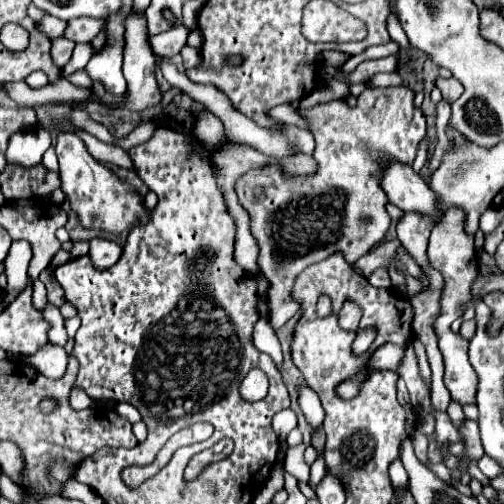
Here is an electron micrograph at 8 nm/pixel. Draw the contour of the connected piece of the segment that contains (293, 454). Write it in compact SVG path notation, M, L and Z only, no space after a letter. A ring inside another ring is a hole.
M304 443L295 447L289 447L286 452L283 467L286 472L297 477L298 481L308 484L310 478L310 466L304 461L305 449L306 445Z

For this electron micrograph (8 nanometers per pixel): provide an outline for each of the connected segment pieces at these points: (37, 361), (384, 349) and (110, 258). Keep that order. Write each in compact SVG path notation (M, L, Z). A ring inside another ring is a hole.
M47 341L35 355L25 357L35 369L39 369L49 379L59 379L67 367L67 353L61 345Z
M381 345L379 349L373 351L373 355L367 361L369 371L379 371L379 369L391 369L397 371L403 359L403 347L399 345Z
M91 239L89 257L91 257L95 269L103 271L103 269L109 269L121 257L121 247L107 239Z

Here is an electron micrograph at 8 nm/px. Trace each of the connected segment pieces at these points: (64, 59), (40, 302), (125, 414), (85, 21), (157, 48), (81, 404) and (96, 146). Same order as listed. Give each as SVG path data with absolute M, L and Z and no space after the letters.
M65 37L53 39L53 47L51 47L51 51L53 51L53 53L51 53L51 55L53 55L53 61L59 63L59 67L67 65L69 59L71 59L71 55L73 55L73 47L75 47L75 43L67 41Z
M29 279L33 285L33 303L35 303L35 309L39 313L43 313L45 305L47 305L47 291L45 291L45 285L37 279Z
M117 403L115 407L113 407L123 419L127 419L127 421L131 421L131 423L137 423L137 421L141 421L141 415L139 415L139 411L133 407L133 405L129 405L129 403Z
M79 17L79 19L71 19L67 23L65 37L75 43L91 43L91 39L95 39L95 35L99 35L99 29L103 29L103 19Z
M179 25L171 31L165 31L165 33L159 33L159 35L151 35L149 41L153 43L153 51L157 57L175 57L179 55L179 51L185 47L185 41L187 41L187 35L191 31L185 27L185 25Z
M73 389L71 391L71 397L69 397L69 403L71 403L71 407L73 409L87 409L87 407L91 407L93 405L93 401L91 401L91 397L83 391L83 389Z
M75 131L75 135L85 143L87 151L89 151L95 159L99 159L99 161L107 161L107 163L113 163L113 165L117 165L117 167L129 167L129 169L133 169L131 159L127 157L127 153L125 153L123 149L115 147L113 143L99 141L97 137L93 137L93 135L85 133L85 131Z

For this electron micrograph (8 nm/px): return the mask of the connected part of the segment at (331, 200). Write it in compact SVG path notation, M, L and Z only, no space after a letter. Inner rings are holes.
M367 87L357 101L357 107L349 107L345 101L329 101L323 105L317 105L309 111L301 113L307 117L311 125L311 133L315 135L317 147L315 147L315 161L319 163L319 169L315 175L307 179L285 179L283 173L273 167L261 167L245 173L237 185L235 191L239 195L239 203L249 211L251 215L251 233L259 243L259 267L267 281L271 283L269 289L269 315L271 315L271 327L279 329L285 325L297 311L299 301L291 297L291 287L295 279L299 277L305 267L295 267L295 257L303 255L309 265L315 265L319 261L325 261L333 253L341 253L347 263L355 263L359 257L363 257L367 251L375 247L377 241L383 239L383 235L389 229L389 213L387 213L387 195L381 187L385 165L391 161L399 161L405 165L413 163L415 155L415 141L417 137L425 137L425 113L421 107L415 107L415 91L411 87L385 87L385 89L371 89Z

